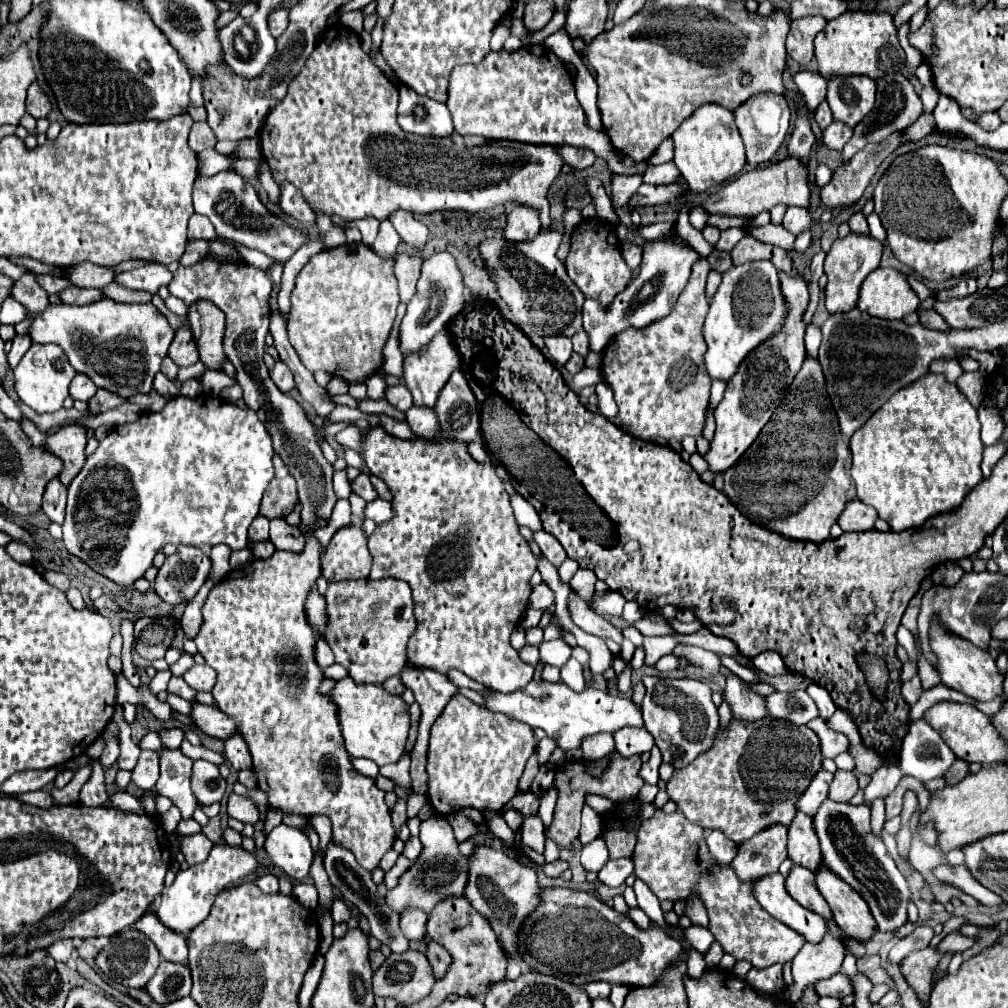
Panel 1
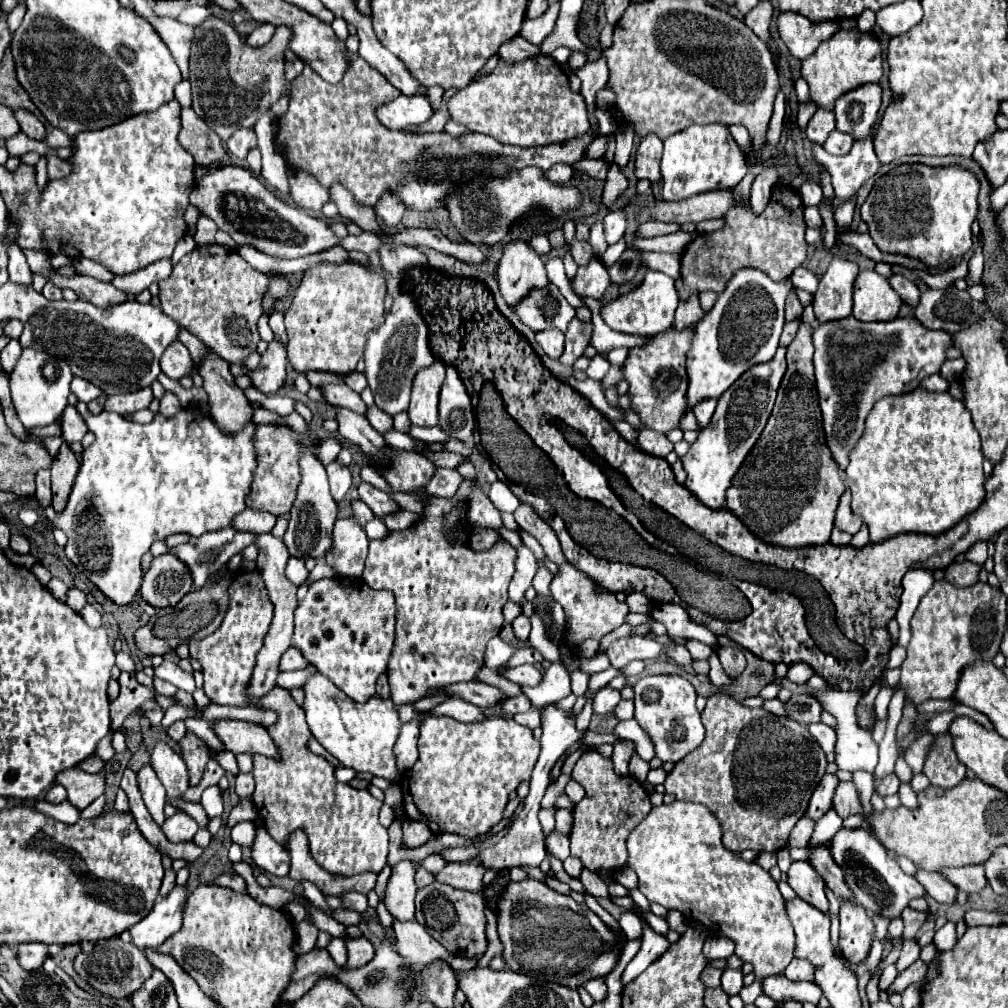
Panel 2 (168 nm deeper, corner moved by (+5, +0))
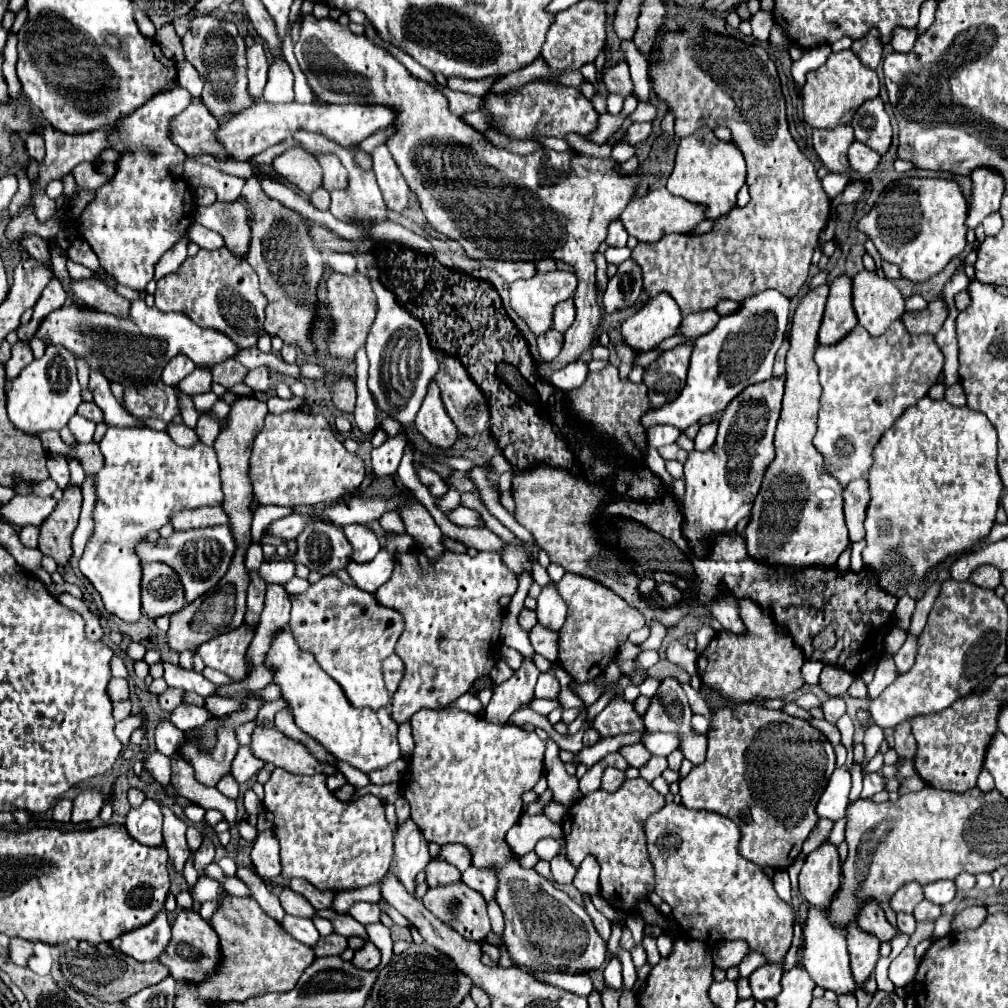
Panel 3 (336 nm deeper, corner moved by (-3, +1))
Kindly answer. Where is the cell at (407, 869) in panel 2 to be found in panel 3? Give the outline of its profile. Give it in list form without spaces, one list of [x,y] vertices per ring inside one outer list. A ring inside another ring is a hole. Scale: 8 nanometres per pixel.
[[[412,819],[404,825],[396,827],[394,839],[394,855],[396,855],[396,877],[404,883],[404,889],[414,895],[416,891],[416,875],[430,863],[428,841],[416,827]]]

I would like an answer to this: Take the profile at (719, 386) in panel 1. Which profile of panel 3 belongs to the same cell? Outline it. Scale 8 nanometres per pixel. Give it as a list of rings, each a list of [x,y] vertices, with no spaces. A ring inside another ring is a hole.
[[[710,421],[710,423],[706,423],[706,425],[700,427],[700,431],[698,431],[696,439],[694,439],[698,451],[700,449],[704,451],[704,449],[708,449],[714,443],[714,439],[716,439],[716,427],[718,427],[718,421]]]

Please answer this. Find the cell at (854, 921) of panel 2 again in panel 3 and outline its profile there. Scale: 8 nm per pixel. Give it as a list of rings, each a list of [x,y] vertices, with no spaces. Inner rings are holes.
[[[854,921],[848,923],[846,939],[848,939],[852,975],[854,975],[856,985],[862,987],[864,981],[870,977],[870,973],[876,967],[880,941],[874,935],[864,935],[864,931],[860,931],[860,927],[856,927]]]

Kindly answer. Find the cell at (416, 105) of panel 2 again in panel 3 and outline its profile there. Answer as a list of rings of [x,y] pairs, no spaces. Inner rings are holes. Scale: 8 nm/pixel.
[[[256,101],[252,107],[244,109],[242,113],[234,115],[228,123],[220,125],[218,137],[222,145],[226,147],[228,153],[232,153],[236,159],[246,161],[252,155],[258,155],[266,151],[268,147],[288,139],[298,127],[322,133],[342,147],[350,147],[354,143],[364,141],[378,129],[390,127],[398,117],[398,111],[392,105],[326,105],[326,107],[316,107],[316,105],[300,105],[300,103],[290,103],[290,105],[268,105],[264,101]]]

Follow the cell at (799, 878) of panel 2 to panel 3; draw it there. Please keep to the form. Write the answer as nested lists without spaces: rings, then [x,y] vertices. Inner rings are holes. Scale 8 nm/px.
[[[824,843],[806,857],[798,887],[810,905],[828,909],[840,887],[840,859],[832,843]]]

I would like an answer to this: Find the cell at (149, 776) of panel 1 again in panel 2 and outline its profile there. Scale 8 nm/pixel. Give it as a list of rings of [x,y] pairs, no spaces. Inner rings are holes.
[[[144,766],[138,772],[138,784],[140,784],[140,792],[144,798],[144,804],[150,812],[150,816],[154,818],[156,824],[164,824],[166,816],[164,816],[164,804],[166,804],[166,792],[164,786],[160,784],[160,780],[156,780],[156,772],[152,772],[152,766]]]

